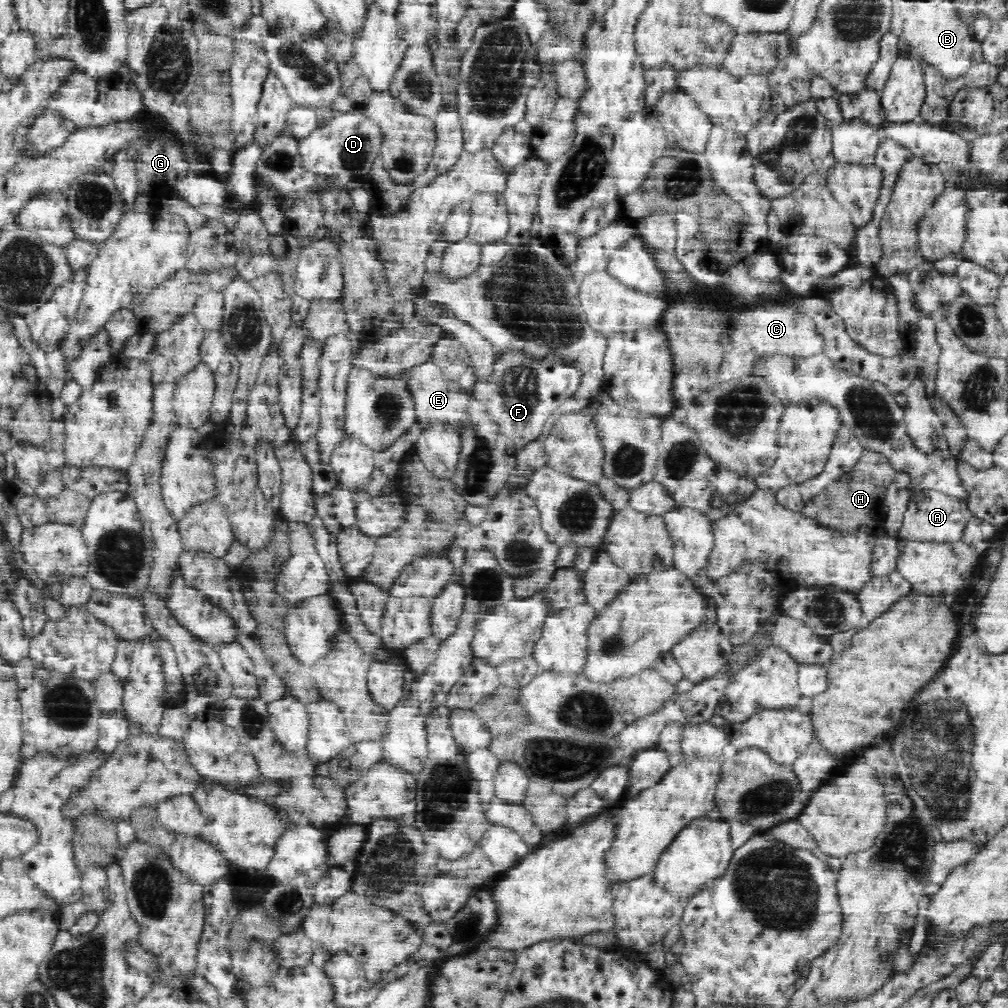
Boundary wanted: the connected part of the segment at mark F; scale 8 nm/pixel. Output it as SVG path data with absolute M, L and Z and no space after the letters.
M508 352L496 357L494 377L490 381L476 380L471 394L488 405L488 413L500 425L500 432L513 441L516 450L522 449L542 434L552 410L571 398L580 375L574 368L562 365L555 355L532 359L521 352Z

